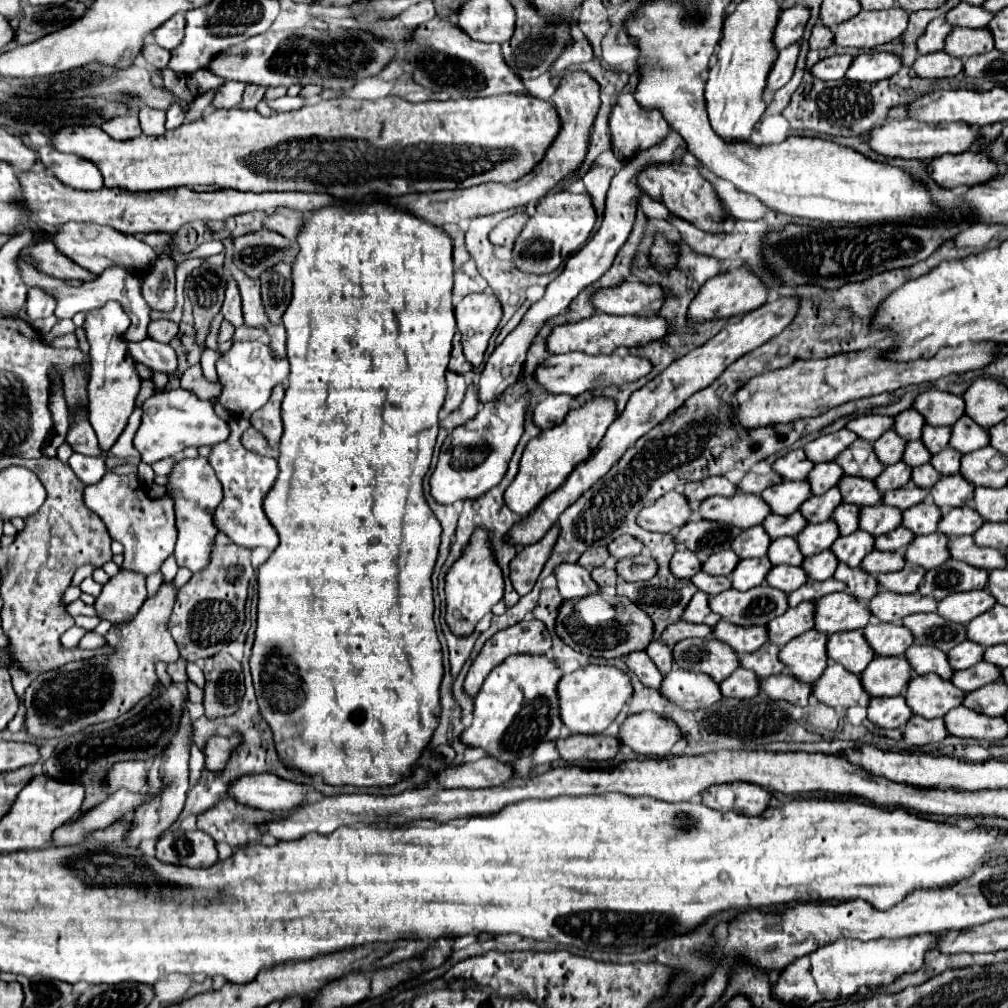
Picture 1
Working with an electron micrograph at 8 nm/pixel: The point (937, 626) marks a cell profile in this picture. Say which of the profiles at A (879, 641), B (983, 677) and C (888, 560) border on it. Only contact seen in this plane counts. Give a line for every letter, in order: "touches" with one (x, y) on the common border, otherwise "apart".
A: touches (909, 631)
B: apart
C: apart

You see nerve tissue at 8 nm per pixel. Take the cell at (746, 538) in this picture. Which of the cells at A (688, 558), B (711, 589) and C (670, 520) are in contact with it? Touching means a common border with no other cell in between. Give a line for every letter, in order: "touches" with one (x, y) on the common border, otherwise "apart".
A: apart
B: apart
C: apart

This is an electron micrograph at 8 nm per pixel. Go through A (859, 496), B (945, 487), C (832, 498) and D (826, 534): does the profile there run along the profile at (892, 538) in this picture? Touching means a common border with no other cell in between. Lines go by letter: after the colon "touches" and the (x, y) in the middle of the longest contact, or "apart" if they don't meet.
A: apart
B: apart
C: apart
D: apart

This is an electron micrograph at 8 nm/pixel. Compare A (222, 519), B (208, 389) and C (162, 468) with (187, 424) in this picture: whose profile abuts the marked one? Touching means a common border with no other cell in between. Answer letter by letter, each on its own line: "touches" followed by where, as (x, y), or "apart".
A: touches (227, 436)
B: touches (193, 394)
C: touches (164, 458)

